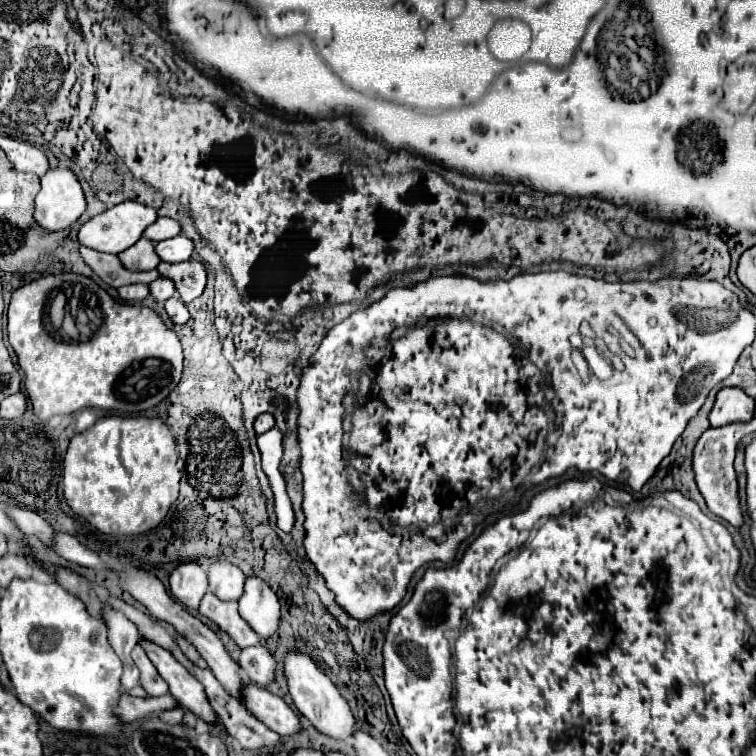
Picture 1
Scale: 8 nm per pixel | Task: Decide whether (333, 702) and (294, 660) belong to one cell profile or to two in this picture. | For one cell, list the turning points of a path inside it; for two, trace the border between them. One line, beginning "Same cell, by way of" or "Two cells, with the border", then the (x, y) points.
Same cell, by way of (333, 701)

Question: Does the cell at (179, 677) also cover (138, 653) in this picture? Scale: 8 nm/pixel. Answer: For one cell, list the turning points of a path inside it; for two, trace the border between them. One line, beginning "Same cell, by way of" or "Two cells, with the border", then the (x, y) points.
Two cells, with the border (138, 646), (143, 648), (151, 663), (157, 668), (159, 675), (167, 682), (169, 693)

